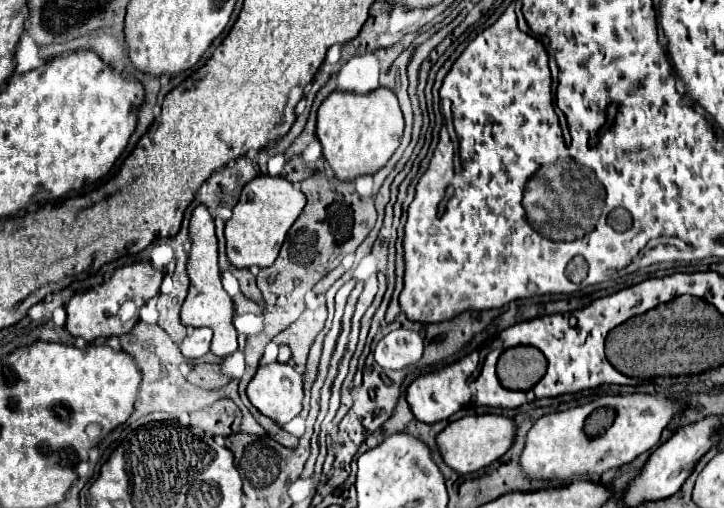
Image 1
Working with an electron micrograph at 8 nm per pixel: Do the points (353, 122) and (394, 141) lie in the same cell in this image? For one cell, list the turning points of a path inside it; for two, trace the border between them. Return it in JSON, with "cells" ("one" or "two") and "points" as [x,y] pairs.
{"cells":"one","points":[[372,133]]}

